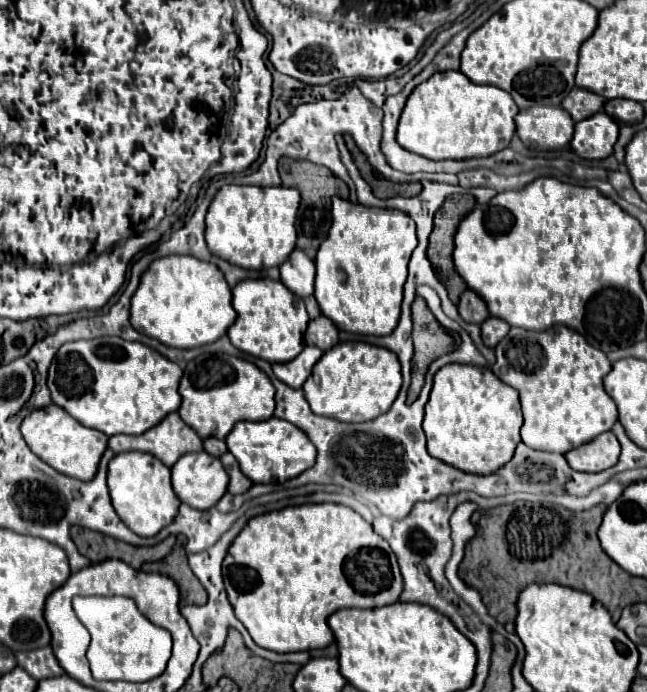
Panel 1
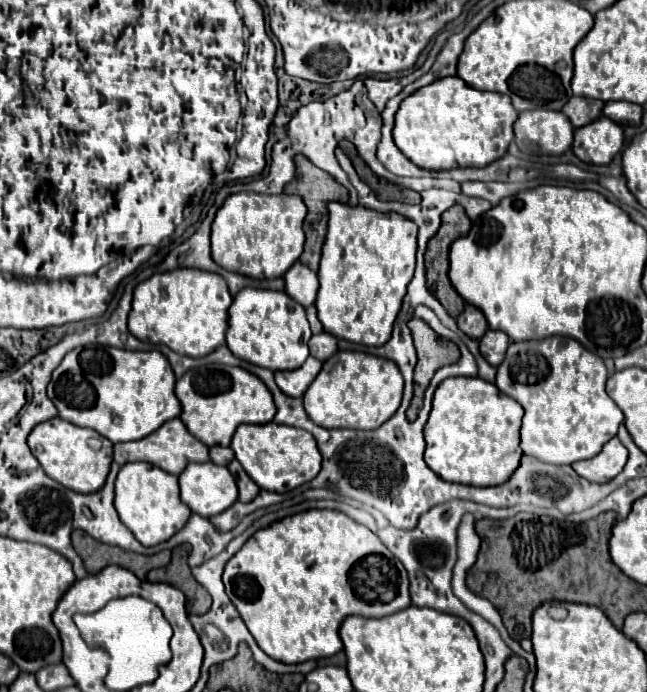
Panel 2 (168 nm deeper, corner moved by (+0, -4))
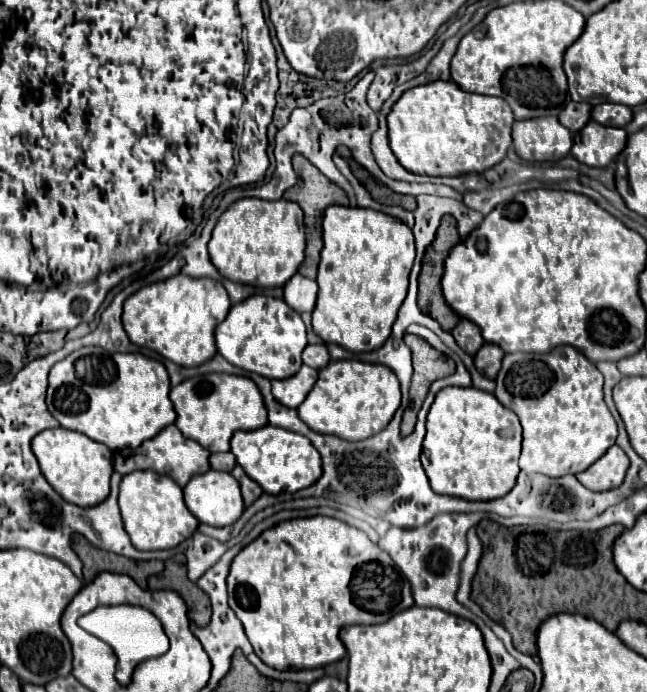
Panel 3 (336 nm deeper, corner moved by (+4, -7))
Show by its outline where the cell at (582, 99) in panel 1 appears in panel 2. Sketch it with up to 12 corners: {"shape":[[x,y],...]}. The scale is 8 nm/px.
{"shape":[[572,96],[562,112],[576,128],[602,116],[602,100]]}

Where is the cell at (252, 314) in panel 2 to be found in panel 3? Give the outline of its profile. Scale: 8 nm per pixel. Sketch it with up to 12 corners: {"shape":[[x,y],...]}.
{"shape":[[252,295],[216,327],[218,353],[266,379],[298,373],[302,317]]}

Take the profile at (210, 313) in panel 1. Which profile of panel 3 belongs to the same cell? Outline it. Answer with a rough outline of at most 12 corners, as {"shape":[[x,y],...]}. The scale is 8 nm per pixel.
{"shape":[[174,275],[124,303],[124,329],[180,367],[216,353],[230,299]]}

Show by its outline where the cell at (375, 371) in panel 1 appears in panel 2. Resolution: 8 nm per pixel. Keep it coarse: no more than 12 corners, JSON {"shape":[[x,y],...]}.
{"shape":[[336,352],[304,394],[322,428],[372,430],[402,400],[392,360]]}

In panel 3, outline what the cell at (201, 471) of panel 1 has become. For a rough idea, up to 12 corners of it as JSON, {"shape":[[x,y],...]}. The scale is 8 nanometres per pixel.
{"shape":[[210,469],[184,487],[200,523],[228,527],[244,513],[240,485]]}

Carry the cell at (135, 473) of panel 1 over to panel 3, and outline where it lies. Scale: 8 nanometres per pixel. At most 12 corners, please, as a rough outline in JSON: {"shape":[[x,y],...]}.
{"shape":[[154,471],[120,483],[130,541],[172,549],[200,525],[182,487]]}

